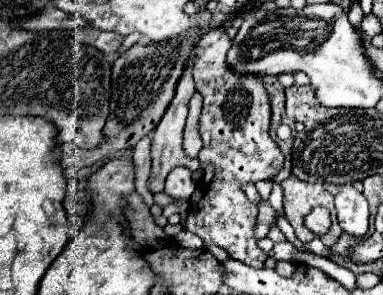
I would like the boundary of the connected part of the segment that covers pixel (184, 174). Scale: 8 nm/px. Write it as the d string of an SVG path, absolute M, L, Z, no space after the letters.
M185 166L173 168L165 180L165 192L173 196L175 200L187 200L195 190L195 184L191 180L191 170Z

